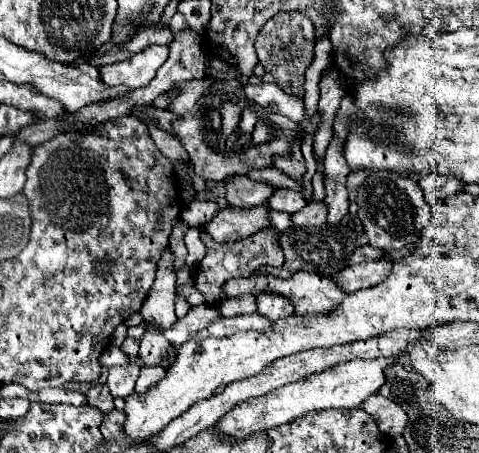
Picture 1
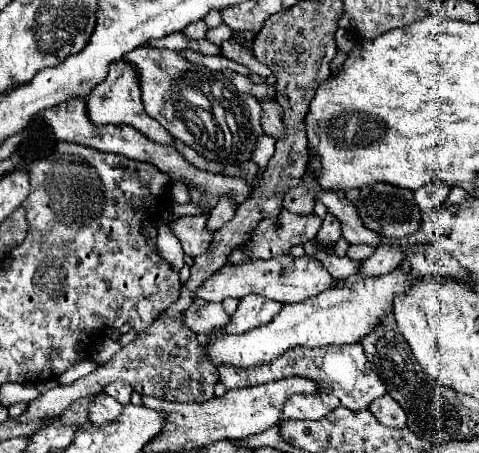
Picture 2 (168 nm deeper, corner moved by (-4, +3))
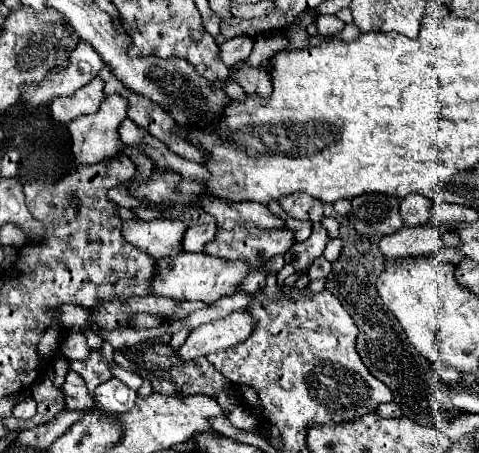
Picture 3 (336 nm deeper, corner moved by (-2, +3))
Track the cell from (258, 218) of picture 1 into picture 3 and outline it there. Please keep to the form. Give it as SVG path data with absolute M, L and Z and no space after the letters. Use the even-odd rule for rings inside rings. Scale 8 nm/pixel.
M130 220L122 226L122 236L138 250L160 260L166 256L182 254L182 238L186 232L182 220Z

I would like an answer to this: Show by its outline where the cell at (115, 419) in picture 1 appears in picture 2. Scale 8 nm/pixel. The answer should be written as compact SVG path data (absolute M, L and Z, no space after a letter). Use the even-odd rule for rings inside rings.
M100 392L94 402L92 408L88 408L88 418L92 424L106 424L118 418L118 414L122 412L122 404L112 400L110 396L106 396L104 392Z

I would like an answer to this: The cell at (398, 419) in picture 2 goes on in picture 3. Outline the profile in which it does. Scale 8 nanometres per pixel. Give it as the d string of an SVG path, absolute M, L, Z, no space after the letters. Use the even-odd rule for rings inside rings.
M394 402L380 404L378 410L376 410L376 414L382 416L382 418L402 418L402 410L400 410L400 406L394 404Z

